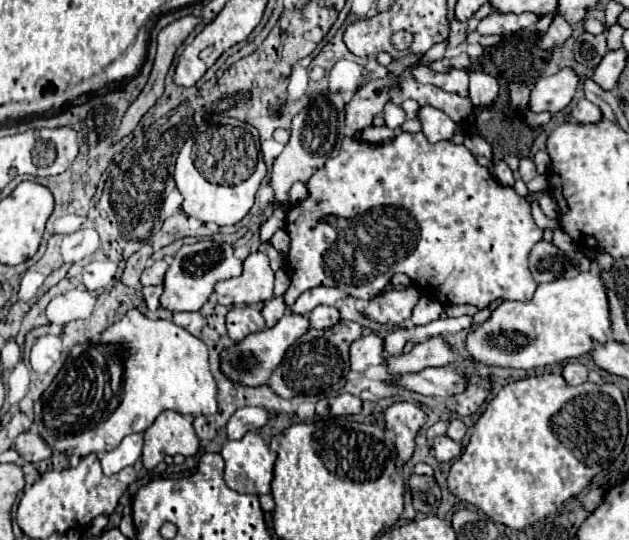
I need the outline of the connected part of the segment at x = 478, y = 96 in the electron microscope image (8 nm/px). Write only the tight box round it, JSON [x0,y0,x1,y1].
[469,71,499,107]

